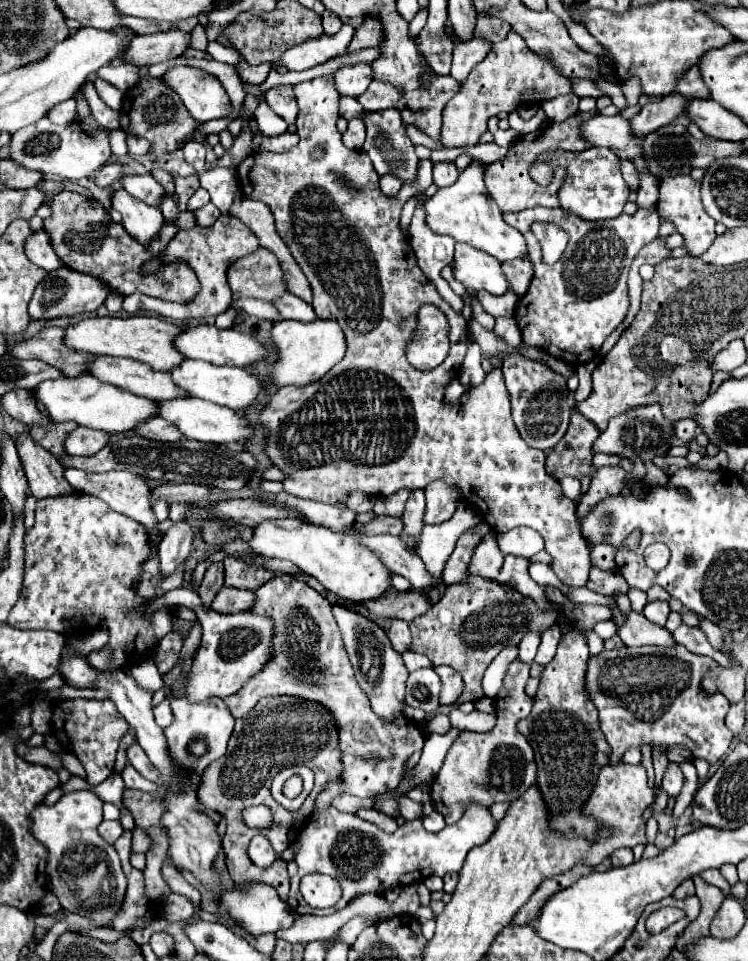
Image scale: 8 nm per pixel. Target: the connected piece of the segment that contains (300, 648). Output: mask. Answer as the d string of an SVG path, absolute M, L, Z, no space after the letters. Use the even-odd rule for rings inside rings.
M281 573L255 591L255 605L249 609L249 613L271 619L275 639L271 643L271 659L265 663L265 667L255 673L237 693L223 699L231 709L231 715L243 717L261 697L291 695L327 707L337 723L343 773L337 779L325 783L323 791L315 799L315 809L307 823L311 823L319 813L327 811L333 799L341 793L367 799L375 793L395 789L401 781L407 757L413 751L419 751L423 745L423 731L413 721L409 729L407 717L403 715L399 719L381 719L373 713L367 695L361 691L353 675L353 667L341 643L339 627L331 615L329 599L311 589L303 579ZM375 753L379 755L377 763L365 761L367 755Z

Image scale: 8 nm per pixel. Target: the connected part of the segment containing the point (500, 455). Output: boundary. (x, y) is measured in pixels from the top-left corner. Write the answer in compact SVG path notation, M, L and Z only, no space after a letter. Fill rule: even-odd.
M317 77L317 79L311 79L311 81L303 81L303 83L297 83L295 85L295 97L297 97L297 101L299 101L299 115L295 121L297 129L299 129L299 135L301 135L301 141L299 141L299 145L297 147L293 147L291 151L285 151L285 153L251 153L239 167L237 167L237 173L239 173L239 183L241 183L241 191L245 193L245 197L251 197L251 199L259 199L259 201L263 201L265 205L269 205L271 207L271 211L273 211L273 217L275 217L275 225L277 225L277 233L281 235L281 239L287 243L287 247L291 249L291 253L293 253L293 257L295 257L295 261L299 263L299 267L303 269L303 273L307 275L307 279L309 279L309 283L311 283L311 287L313 287L313 309L315 309L315 313L317 313L317 317L319 319L333 319L333 321L337 321L339 325L341 325L341 329L343 329L343 333L345 333L345 339L347 339L347 353L345 353L345 357L329 371L329 373L325 373L323 375L323 379L319 379L319 381L315 381L315 383L311 383L311 385L307 385L307 387L303 387L303 389L299 389L299 387L283 387L283 389L279 389L277 393L273 393L271 395L271 401L261 409L261 413L259 413L259 421L261 421L261 425L263 425L263 429L267 431L267 437L265 437L265 453L267 453L267 457L273 461L273 465L279 469L279 471L283 471L285 473L285 479L281 481L281 485L283 485L283 491L287 491L287 493L291 493L291 495L297 495L297 497L303 497L303 499L313 499L313 501L321 501L321 503L331 503L331 505L337 505L337 507L345 507L347 505L347 499L349 499L349 493L351 491L363 491L363 493L367 493L367 495L373 495L373 497L387 497L387 495L391 495L391 493L395 493L395 491L399 491L401 487L407 487L407 489L425 489L427 487L427 483L431 481L431 479L437 479L437 477L441 477L441 479L445 479L445 481L451 481L451 485L455 485L455 487L459 487L461 489L461 493L463 493L463 499L465 501L471 501L481 513L483 513L483 517L485 517L485 521L489 523L489 527L491 529L495 529L497 533L507 533L507 531L511 531L513 527L521 527L521 525L525 525L525 527L531 527L531 529L535 529L535 531L539 531L539 535L545 539L545 551L551 555L551 569L555 571L555 575L561 579L561 583L565 583L565 585L573 585L573 587L583 587L585 583L587 583L587 573L589 573L589 545L587 545L587 541L583 539L583 535L581 535L581 531L579 531L579 523L577 523L577 519L575 519L575 503L571 501L571 499L567 499L565 495L563 495L563 491L561 491L561 485L557 483L557 479L553 479L551 475L547 475L547 471L545 471L545 453L543 451L539 451L539 449L533 449L533 447L529 447L523 439L521 439L521 435L519 435L519 431L517 431L517 427L515 427L515 423L513 423L513 419L511 419L511 405L509 405L509 395L507 395L507 389L505 389L505 383L503 383L503 375L501 375L501 369L493 369L491 373L487 373L487 379L479 385L479 387L475 387L475 389L469 389L469 391L465 391L463 395L461 395L461 399L459 399L459 403L457 405L451 405L451 407L443 407L443 393L445 393L445 387L449 385L449 381L453 379L453 377L457 377L457 371L459 371L459 367L461 367L461 361L463 361L463 357L465 357L465 329L467 329L467 323L464 319L461 312L455 312L451 307L449 307L449 303L447 301L443 301L443 297L437 293L437 289L435 289L435 285L433 283L429 283L429 279L423 275L423 271L419 271L419 265L417 265L417 259L415 259L415 253L413 253L413 249L411 249L411 243L409 243L409 237L403 237L403 231L401 231L401 225L399 225L399 219L401 219L401 211L403 211L403 205L407 203L407 201L413 197L413 195L418 191L425 191L429 186L433 184L433 163L431 160L422 160L419 163L418 173L416 180L406 181L399 193L397 193L397 197L387 197L381 189L379 189L379 181L377 179L371 179L371 161L367 159L367 155L363 155L363 151L355 151L355 149L347 149L345 145L343 145L343 141L341 141L341 133L339 133L339 129L337 129L337 119L339 119L339 93L335 91L335 87L333 87L333 77ZM317 147L321 147L323 149L323 155L321 155L321 159L313 159L313 151L317 149ZM425 303L431 303L431 305L435 305L435 307L439 307L443 313L445 313L445 317L447 317L447 321L449 323L449 355L445 357L445 361L441 363L441 365L437 365L435 369L431 369L431 371L421 371L421 369L415 369L409 361L407 361L407 357L405 357L405 331L417 331L417 313L419 313L419 307L421 305L425 305ZM399 319L407 319L407 327L399 327L397 323L399 323ZM497 415L501 415L501 421L489 421L489 419L493 419L493 417L497 417Z

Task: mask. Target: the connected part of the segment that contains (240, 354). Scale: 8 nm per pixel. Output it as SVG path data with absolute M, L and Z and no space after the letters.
M195 325L187 327L181 333L175 335L173 339L175 349L187 357L187 359L203 359L213 365L235 365L235 367L245 367L253 361L263 359L265 349L261 343L255 341L253 335L241 333L237 329L217 329L215 325Z

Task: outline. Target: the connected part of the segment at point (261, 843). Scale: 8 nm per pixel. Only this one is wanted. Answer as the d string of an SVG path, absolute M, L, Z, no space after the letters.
M255 835L249 843L249 857L257 867L271 867L275 859L283 857L285 861L291 861L291 849L287 849L283 855L275 853L269 839L265 835Z

